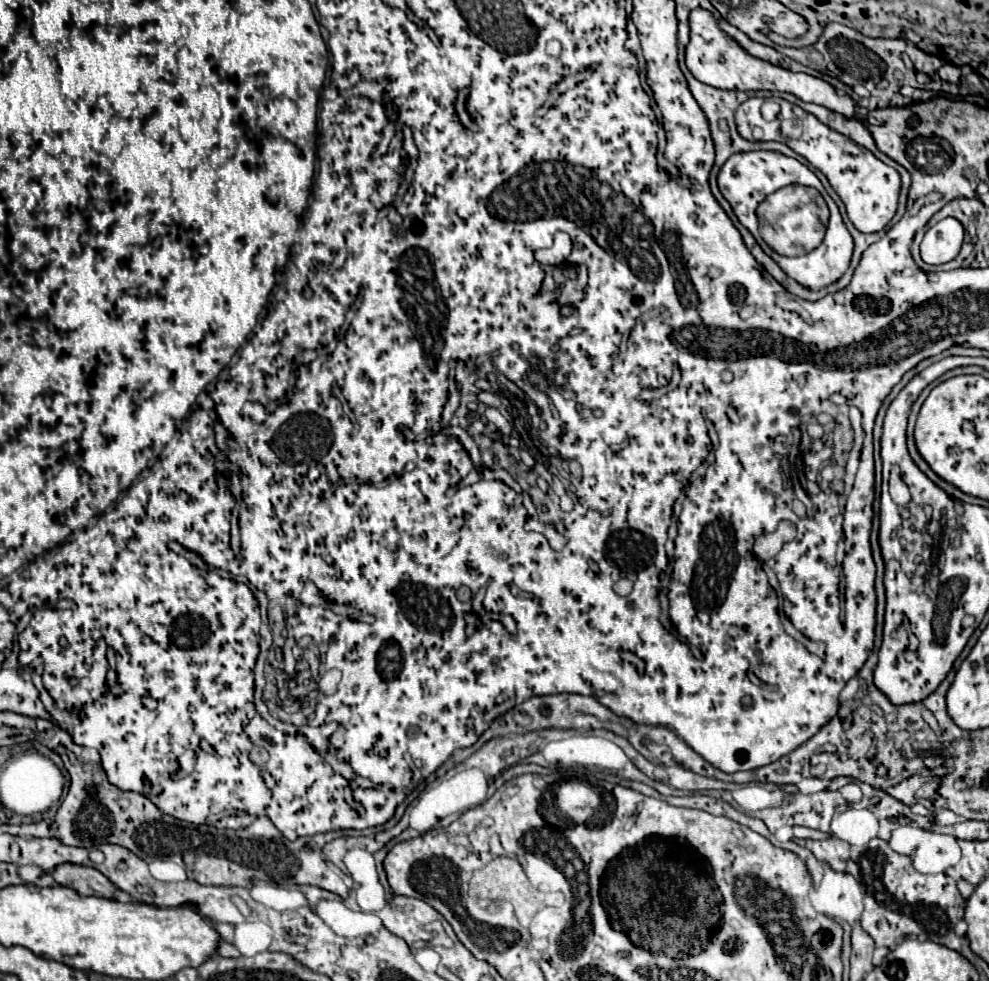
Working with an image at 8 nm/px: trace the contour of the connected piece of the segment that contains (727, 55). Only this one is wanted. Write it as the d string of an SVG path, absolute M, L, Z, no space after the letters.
M698 7L690 13L690 43L686 47L686 65L698 81L718 87L718 89L786 91L806 103L816 103L830 111L842 113L844 117L854 117L854 113L856 113L856 103L848 95L838 95L830 83L826 83L818 77L806 75L806 73L792 73L784 67L778 67L778 65L772 65L758 57L752 57L732 37L728 37L722 31L718 27L718 21L714 19L714 15L702 7Z

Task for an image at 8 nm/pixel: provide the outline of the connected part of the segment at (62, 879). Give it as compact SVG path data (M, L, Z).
M60 863L50 871L50 875L58 885L70 887L80 895L96 895L96 897L112 899L112 893L114 893L112 883L108 883L108 879L94 867Z

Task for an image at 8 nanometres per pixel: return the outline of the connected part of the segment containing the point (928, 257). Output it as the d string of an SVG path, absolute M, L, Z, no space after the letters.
M944 217L926 231L920 243L920 255L928 265L948 263L960 253L962 241L964 241L962 223L954 217Z

